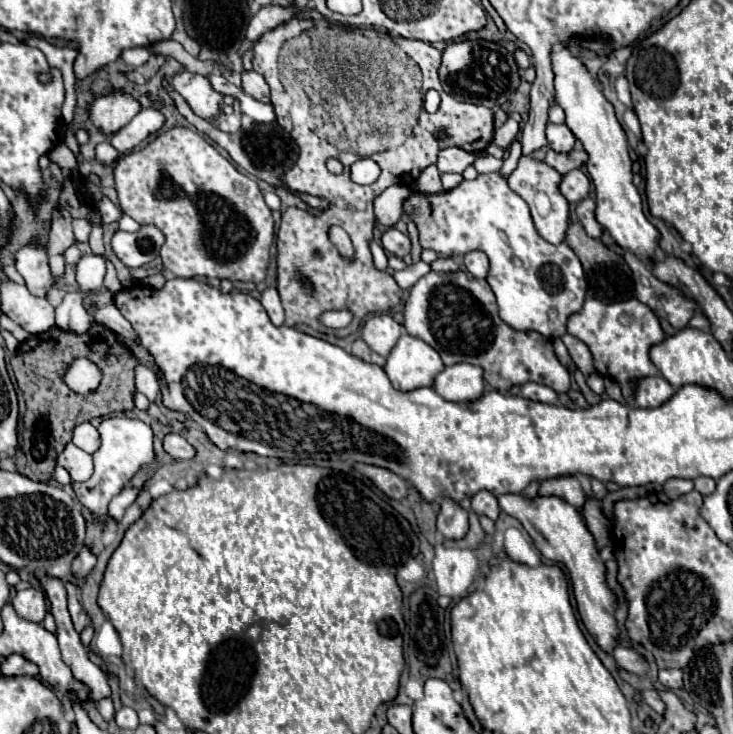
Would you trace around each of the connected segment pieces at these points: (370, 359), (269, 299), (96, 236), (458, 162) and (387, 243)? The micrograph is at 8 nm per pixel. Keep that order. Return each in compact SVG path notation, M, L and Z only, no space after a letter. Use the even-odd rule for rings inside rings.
M357 339L357 341L353 343L353 347L351 347L351 355L359 357L361 361L367 361L367 363L373 363L373 365L379 365L379 367L385 367L385 357L373 353L373 351L365 345L363 339Z
M265 289L263 295L261 295L261 305L265 307L271 323L275 327L281 327L283 321L285 321L285 311L283 311L283 305L281 305L281 299L277 295L275 289Z
M92 223L92 229L89 236L89 246L93 254L105 258L105 249L103 245L103 228L102 225Z
M449 147L449 149L441 149L439 159L437 159L437 167L439 167L439 173L463 173L469 165L473 165L473 161L477 157L479 157L477 153Z
M387 229L381 239L383 239L383 247L389 253L393 253L395 257L405 257L405 255L411 253L411 241L409 241L409 237L403 235L397 229Z

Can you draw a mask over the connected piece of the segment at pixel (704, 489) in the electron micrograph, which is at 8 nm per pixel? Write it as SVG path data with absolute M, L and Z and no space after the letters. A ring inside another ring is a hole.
M697 477L695 479L695 489L701 495L711 495L715 491L715 481L711 477Z

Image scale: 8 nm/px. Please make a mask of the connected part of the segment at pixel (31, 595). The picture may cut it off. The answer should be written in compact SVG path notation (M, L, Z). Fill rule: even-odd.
M41 589L19 591L15 599L11 601L11 605L19 617L33 621L33 623L43 623L47 605L45 605L45 595L41 593Z

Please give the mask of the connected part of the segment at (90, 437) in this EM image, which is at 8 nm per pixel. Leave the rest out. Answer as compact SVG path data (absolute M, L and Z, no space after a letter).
M81 423L75 427L73 443L87 453L95 453L99 449L99 433L91 423Z

